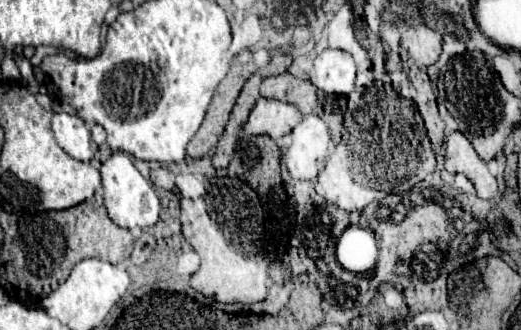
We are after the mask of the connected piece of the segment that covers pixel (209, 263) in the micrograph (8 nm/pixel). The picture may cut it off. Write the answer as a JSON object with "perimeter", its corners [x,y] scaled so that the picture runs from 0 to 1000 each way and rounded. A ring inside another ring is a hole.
{"perimeter":[[[347,600],[347,679],[355,727],[374,752],[386,776],[386,812],[367,836],[367,867],[397,903],[417,915],[466,915],[486,921],[512,903],[512,794],[501,782],[474,782],[451,764],[428,721],[424,691],[401,661],[393,636],[393,612],[382,606],[355,606]]]}

